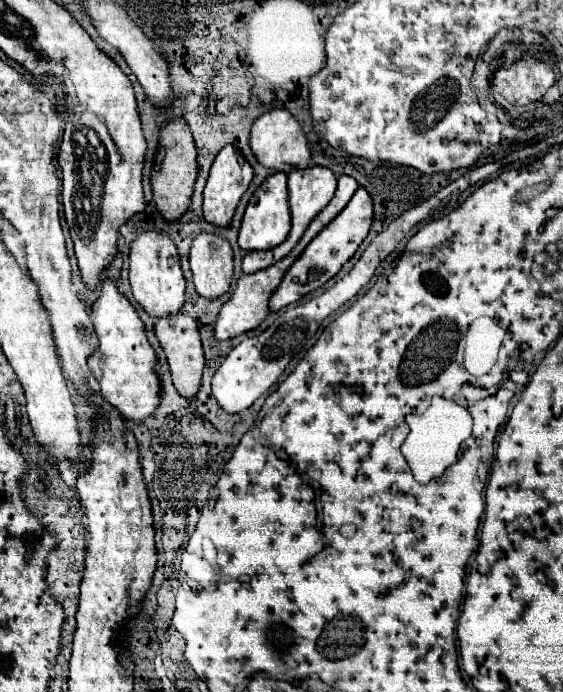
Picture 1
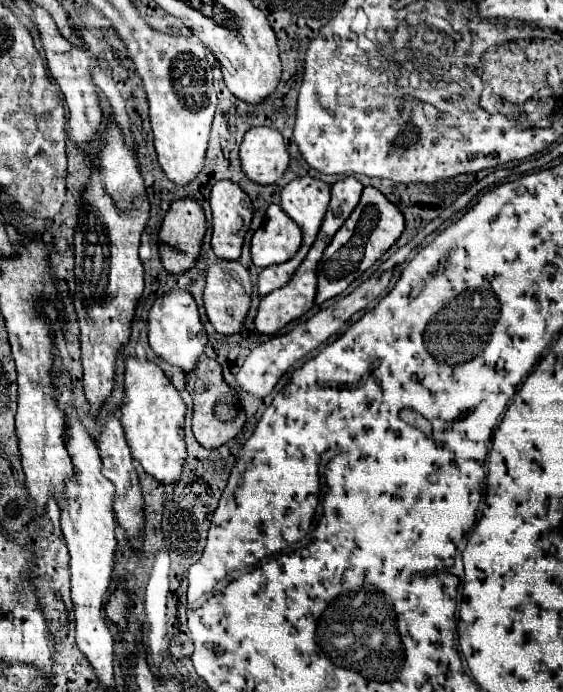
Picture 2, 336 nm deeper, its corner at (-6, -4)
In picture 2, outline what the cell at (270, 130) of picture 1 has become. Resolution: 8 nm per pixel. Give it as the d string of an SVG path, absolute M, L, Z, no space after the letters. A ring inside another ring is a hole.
M253 127L245 133L239 149L243 173L259 185L275 183L289 165L283 137L271 127Z

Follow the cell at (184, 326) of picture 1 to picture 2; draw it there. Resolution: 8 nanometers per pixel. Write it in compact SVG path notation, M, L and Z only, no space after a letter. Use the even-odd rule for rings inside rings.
M203 357L199 361L199 367L193 371L193 385L189 389L191 389L191 397L193 397L193 435L205 449L217 449L217 447L225 445L229 439L233 439L243 429L243 425L247 421L245 413L239 413L239 417L229 423L221 423L213 415L213 407L215 407L217 399L223 395L233 395L233 389L225 383L225 379L221 375L221 365L217 361Z

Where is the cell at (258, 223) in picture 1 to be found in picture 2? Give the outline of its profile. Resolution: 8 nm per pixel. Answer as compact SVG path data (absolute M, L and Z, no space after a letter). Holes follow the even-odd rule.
M279 205L267 209L263 227L251 241L251 259L257 267L269 267L289 261L301 247L301 229L287 217Z

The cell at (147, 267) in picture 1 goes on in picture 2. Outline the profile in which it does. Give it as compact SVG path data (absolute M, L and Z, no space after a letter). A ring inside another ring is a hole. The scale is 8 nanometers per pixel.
M171 291L169 295L159 297L151 311L149 311L149 345L167 363L179 367L181 371L189 373L197 367L201 355L205 353L207 345L207 333L203 329L203 323L199 319L197 303L187 291Z

